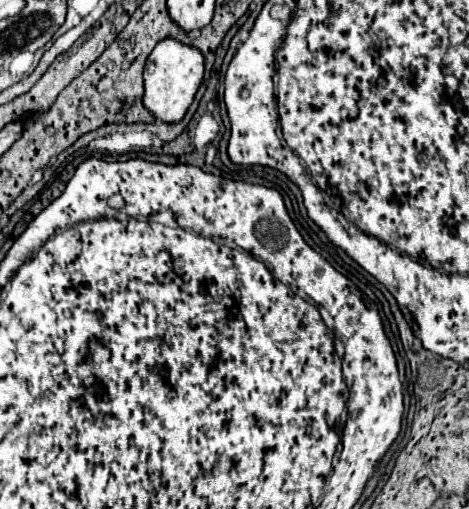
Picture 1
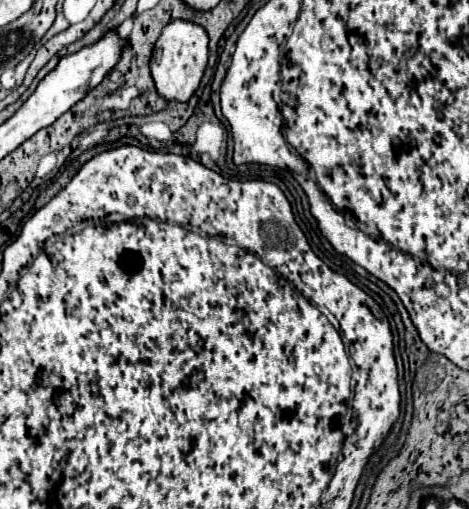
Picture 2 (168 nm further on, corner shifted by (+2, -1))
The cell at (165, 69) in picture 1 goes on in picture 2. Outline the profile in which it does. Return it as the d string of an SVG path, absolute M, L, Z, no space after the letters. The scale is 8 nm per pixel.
M173 20L163 28L163 32L155 44L153 58L151 58L151 74L153 74L157 92L165 100L187 102L193 96L193 92L199 88L201 76L207 66L207 58L209 58L207 44L209 44L207 30L195 22Z

